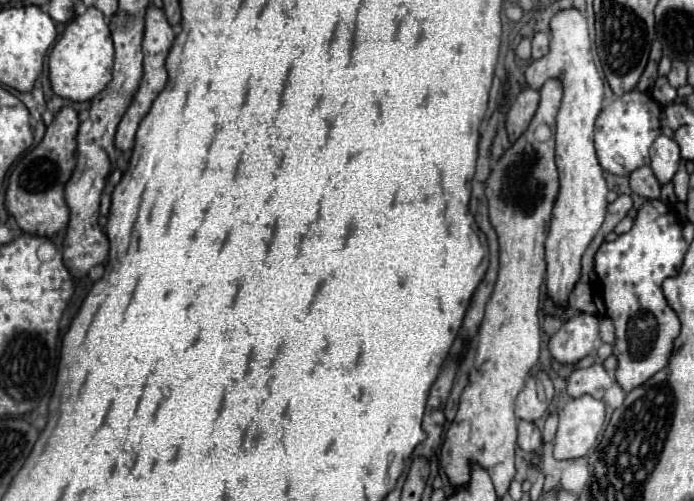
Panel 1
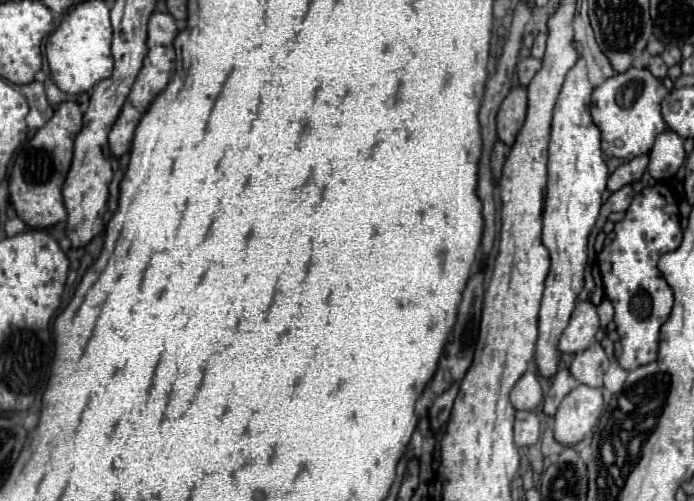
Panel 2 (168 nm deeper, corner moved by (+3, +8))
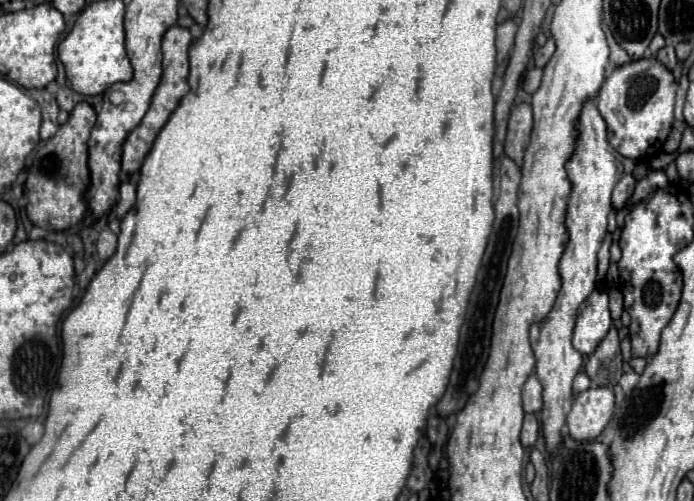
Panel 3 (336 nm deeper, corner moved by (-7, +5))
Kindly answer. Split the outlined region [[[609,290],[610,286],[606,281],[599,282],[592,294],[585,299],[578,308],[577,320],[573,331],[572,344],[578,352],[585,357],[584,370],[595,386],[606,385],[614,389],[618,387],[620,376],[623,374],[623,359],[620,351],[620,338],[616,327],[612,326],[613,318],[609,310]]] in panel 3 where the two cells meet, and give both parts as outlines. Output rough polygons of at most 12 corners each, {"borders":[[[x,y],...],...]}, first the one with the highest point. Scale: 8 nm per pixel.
{"borders":[[[606,281],[578,308],[572,344],[585,358],[613,324]],[[616,327],[584,359],[595,386],[618,387],[623,374]]]}

